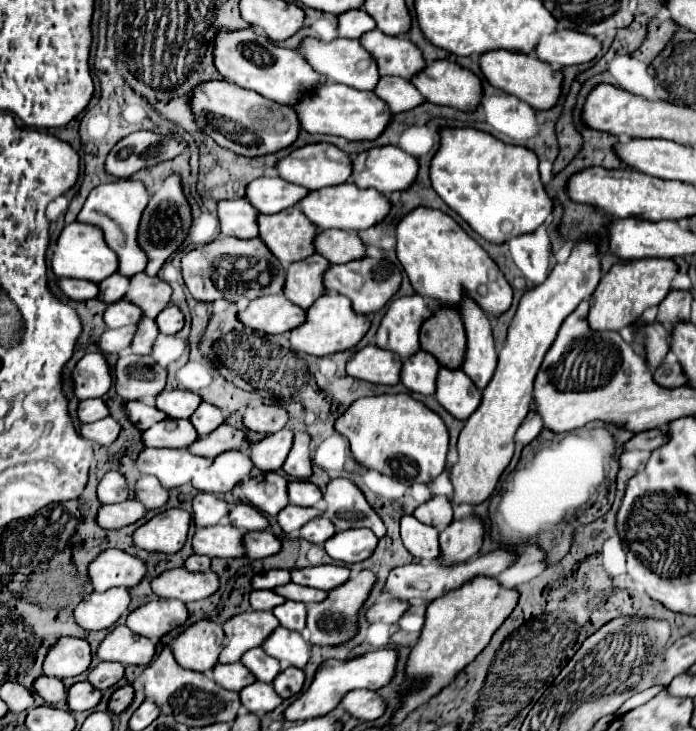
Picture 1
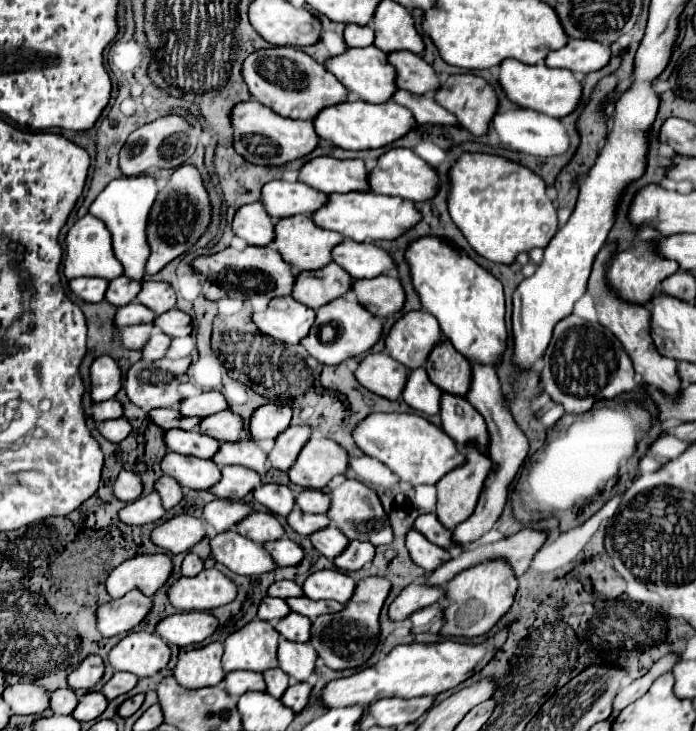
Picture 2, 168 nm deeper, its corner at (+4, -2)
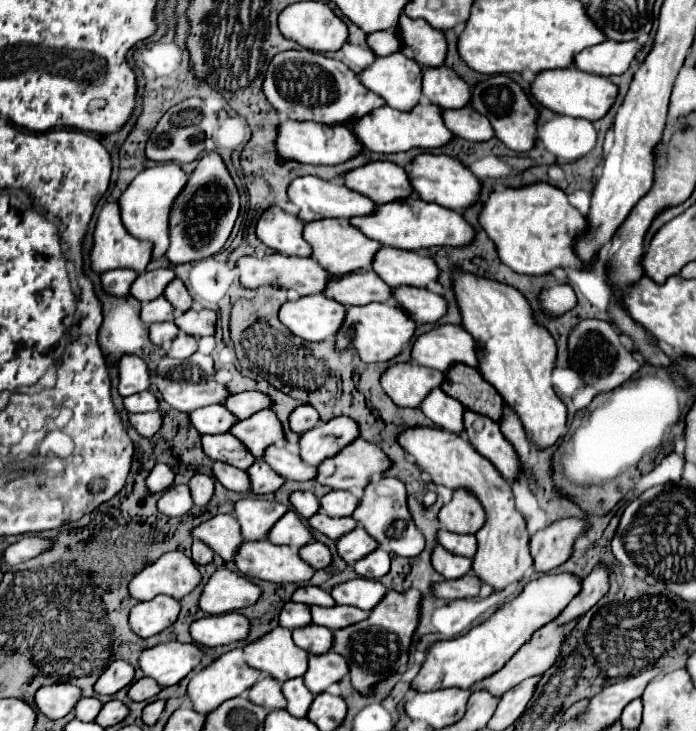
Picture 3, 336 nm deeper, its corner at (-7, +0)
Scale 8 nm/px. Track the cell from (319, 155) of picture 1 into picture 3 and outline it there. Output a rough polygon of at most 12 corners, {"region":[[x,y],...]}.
{"region":[[366,163],[336,181],[376,205],[414,195],[404,167]]}

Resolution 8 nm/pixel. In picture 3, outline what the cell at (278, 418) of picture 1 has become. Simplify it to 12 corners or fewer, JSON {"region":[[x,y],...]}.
{"region":[[298,405],[288,417],[294,433],[312,429],[318,421],[312,405]]}

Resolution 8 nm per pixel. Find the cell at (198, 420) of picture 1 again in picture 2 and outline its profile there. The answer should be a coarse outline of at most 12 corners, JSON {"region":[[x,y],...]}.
{"region":[[221,411],[201,421],[199,431],[237,443],[245,421],[233,411]]}

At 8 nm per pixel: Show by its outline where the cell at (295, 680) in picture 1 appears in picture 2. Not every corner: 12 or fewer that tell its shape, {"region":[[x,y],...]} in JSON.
{"region":[[295,683],[285,691],[281,703],[295,715],[307,707],[309,683]]}

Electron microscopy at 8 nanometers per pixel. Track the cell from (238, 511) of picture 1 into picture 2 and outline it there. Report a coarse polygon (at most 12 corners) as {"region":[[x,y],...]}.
{"region":[[253,511],[237,531],[255,543],[285,535],[273,513]]}

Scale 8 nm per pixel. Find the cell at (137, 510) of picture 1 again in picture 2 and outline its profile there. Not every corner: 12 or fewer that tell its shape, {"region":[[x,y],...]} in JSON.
{"region":[[139,497],[119,511],[127,525],[155,523],[165,515],[161,497]]}

